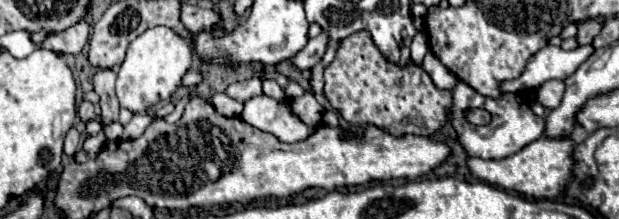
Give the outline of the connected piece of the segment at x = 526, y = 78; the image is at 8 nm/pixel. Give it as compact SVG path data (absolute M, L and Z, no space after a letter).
M544 46L540 52L536 52L536 56L532 56L518 78L502 82L502 92L536 90L546 80L566 80L582 62L588 60L592 52L592 46L578 46L568 52L560 46Z

